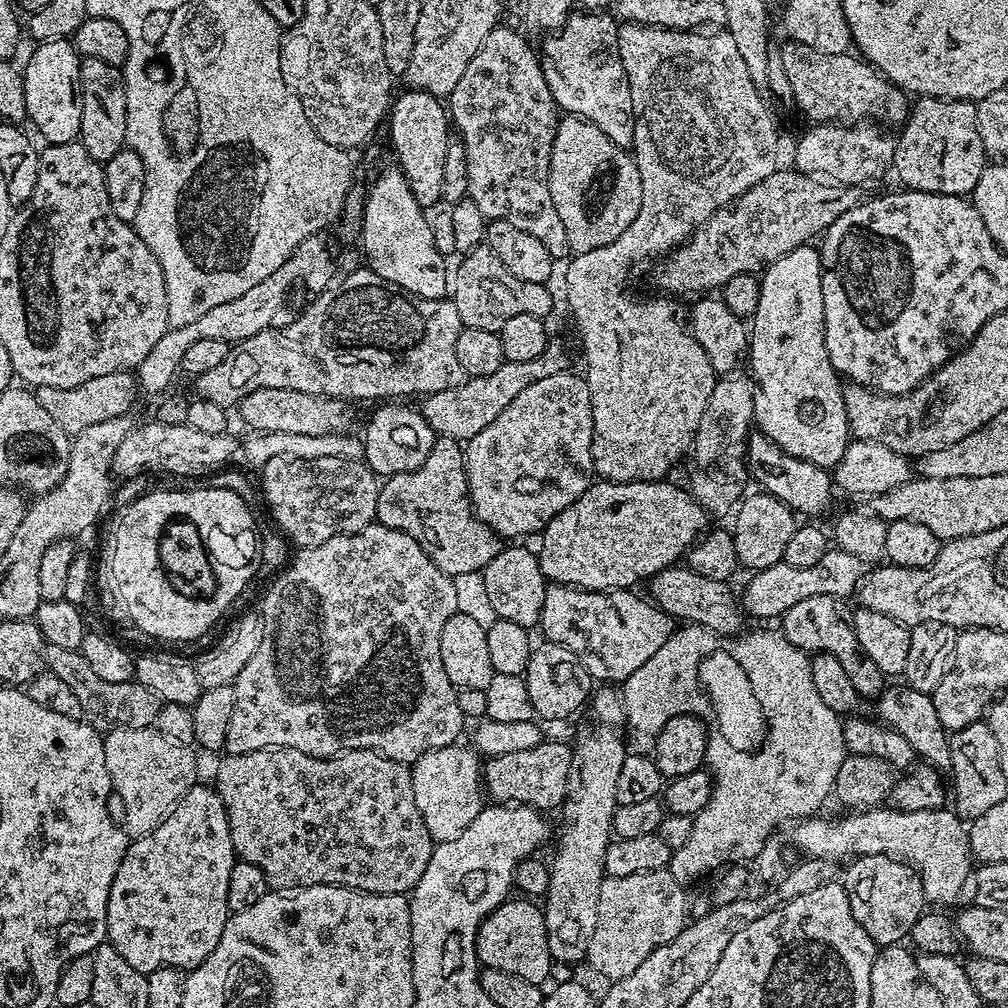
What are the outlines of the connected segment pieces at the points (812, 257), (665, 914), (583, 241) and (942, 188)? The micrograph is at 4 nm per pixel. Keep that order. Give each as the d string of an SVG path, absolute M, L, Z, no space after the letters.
M812 246L790 250L764 269L759 281L761 293L757 310L750 319L750 343L746 353L746 364L752 367L755 427L786 454L814 462L819 468L835 469L842 454L846 454L850 433L842 377L834 370L826 350L820 253Z
M659 868L653 872L647 872L646 874L630 874L626 878L608 876L602 882L602 894L598 894L598 926L594 930L594 934L588 943L586 964L589 964L598 975L605 976L608 982L626 978L628 974L634 974L634 970L637 966L642 966L642 962L646 962L646 958L650 958L650 954L654 954L654 950L658 950L658 946L666 946L666 942L670 942L684 929L686 923L686 917L684 917L684 915L688 912L688 900L684 897L684 892L686 892L685 885L677 882L668 872L667 868Z
M571 114L556 125L548 185L554 210L558 210L562 226L566 226L568 247L573 253L598 250L598 246L614 242L634 222L638 206L642 206L642 178L633 153L610 142L589 120Z
M925 96L911 105L908 118L895 137L894 176L913 192L967 197L978 186L986 153L975 124L976 104L970 100L943 100Z

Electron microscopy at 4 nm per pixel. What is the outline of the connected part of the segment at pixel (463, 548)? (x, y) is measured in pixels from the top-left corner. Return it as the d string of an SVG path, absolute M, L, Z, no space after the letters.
M437 439L426 462L422 462L416 470L387 477L380 486L375 523L402 530L402 534L410 534L410 538L414 538L423 546L434 566L438 566L438 570L451 577L471 572L483 573L490 558L497 556L502 547L501 537L491 532L472 511L464 469L464 449L459 440Z

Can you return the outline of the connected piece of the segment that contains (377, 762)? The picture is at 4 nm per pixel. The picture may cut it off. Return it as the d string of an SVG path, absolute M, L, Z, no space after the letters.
M260 748L250 754L225 755L223 759L216 768L214 787L222 798L222 806L226 806L234 850L239 859L254 862L254 866L258 866L258 870L266 874L269 889L295 890L319 884L333 884L339 888L355 888L358 892L399 896L411 893L412 887L422 878L426 862L430 862L432 857L434 841L430 830L426 830L426 822L422 822L422 814L418 814L418 802L414 802L414 782L409 765L400 764L397 760L386 758L383 752L372 752L369 748L350 748L336 756L311 756L293 748Z

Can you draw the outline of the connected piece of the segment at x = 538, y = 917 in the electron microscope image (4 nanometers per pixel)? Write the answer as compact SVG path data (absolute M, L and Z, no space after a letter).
M509 898L484 918L475 929L476 958L484 968L506 970L518 974L526 982L543 985L554 969L554 961L546 942L546 922L539 903L528 898Z

